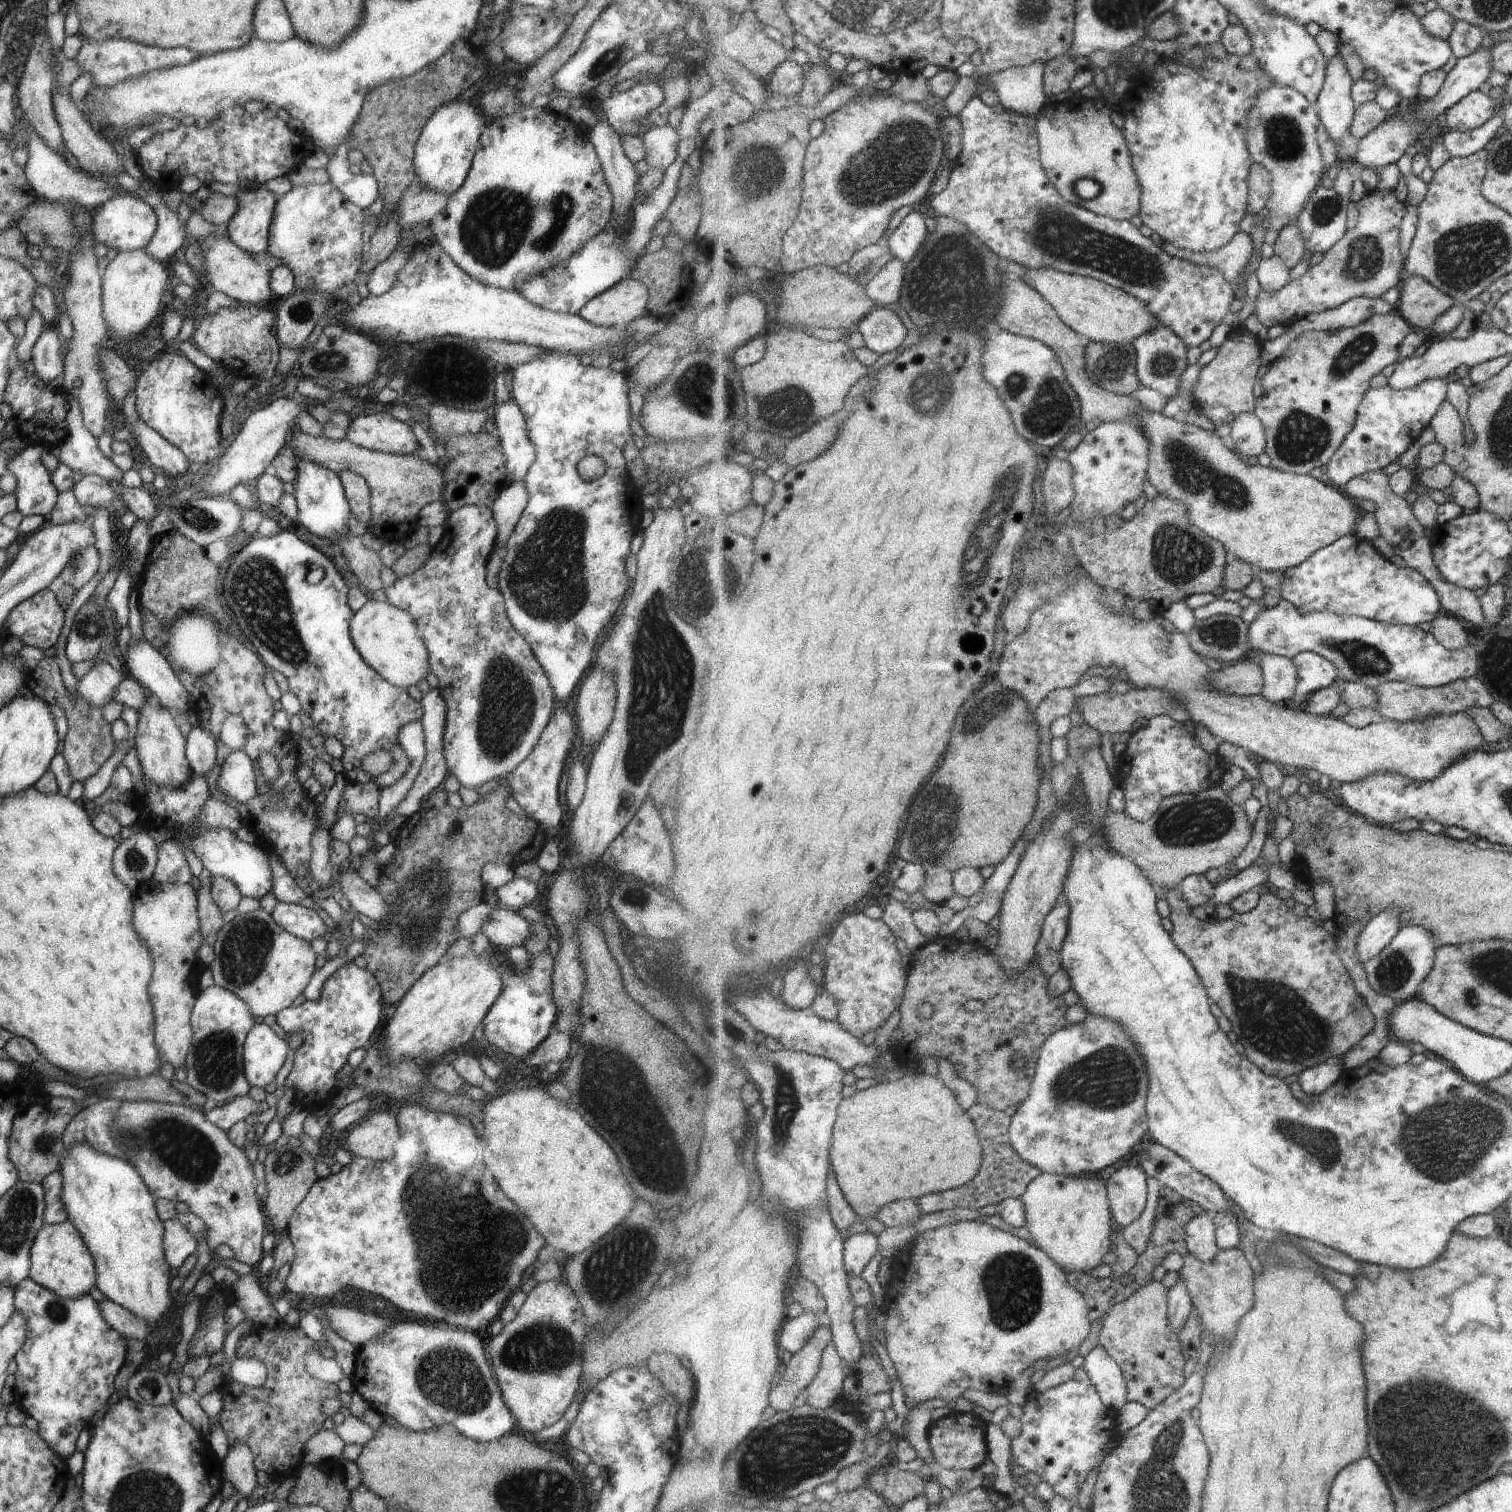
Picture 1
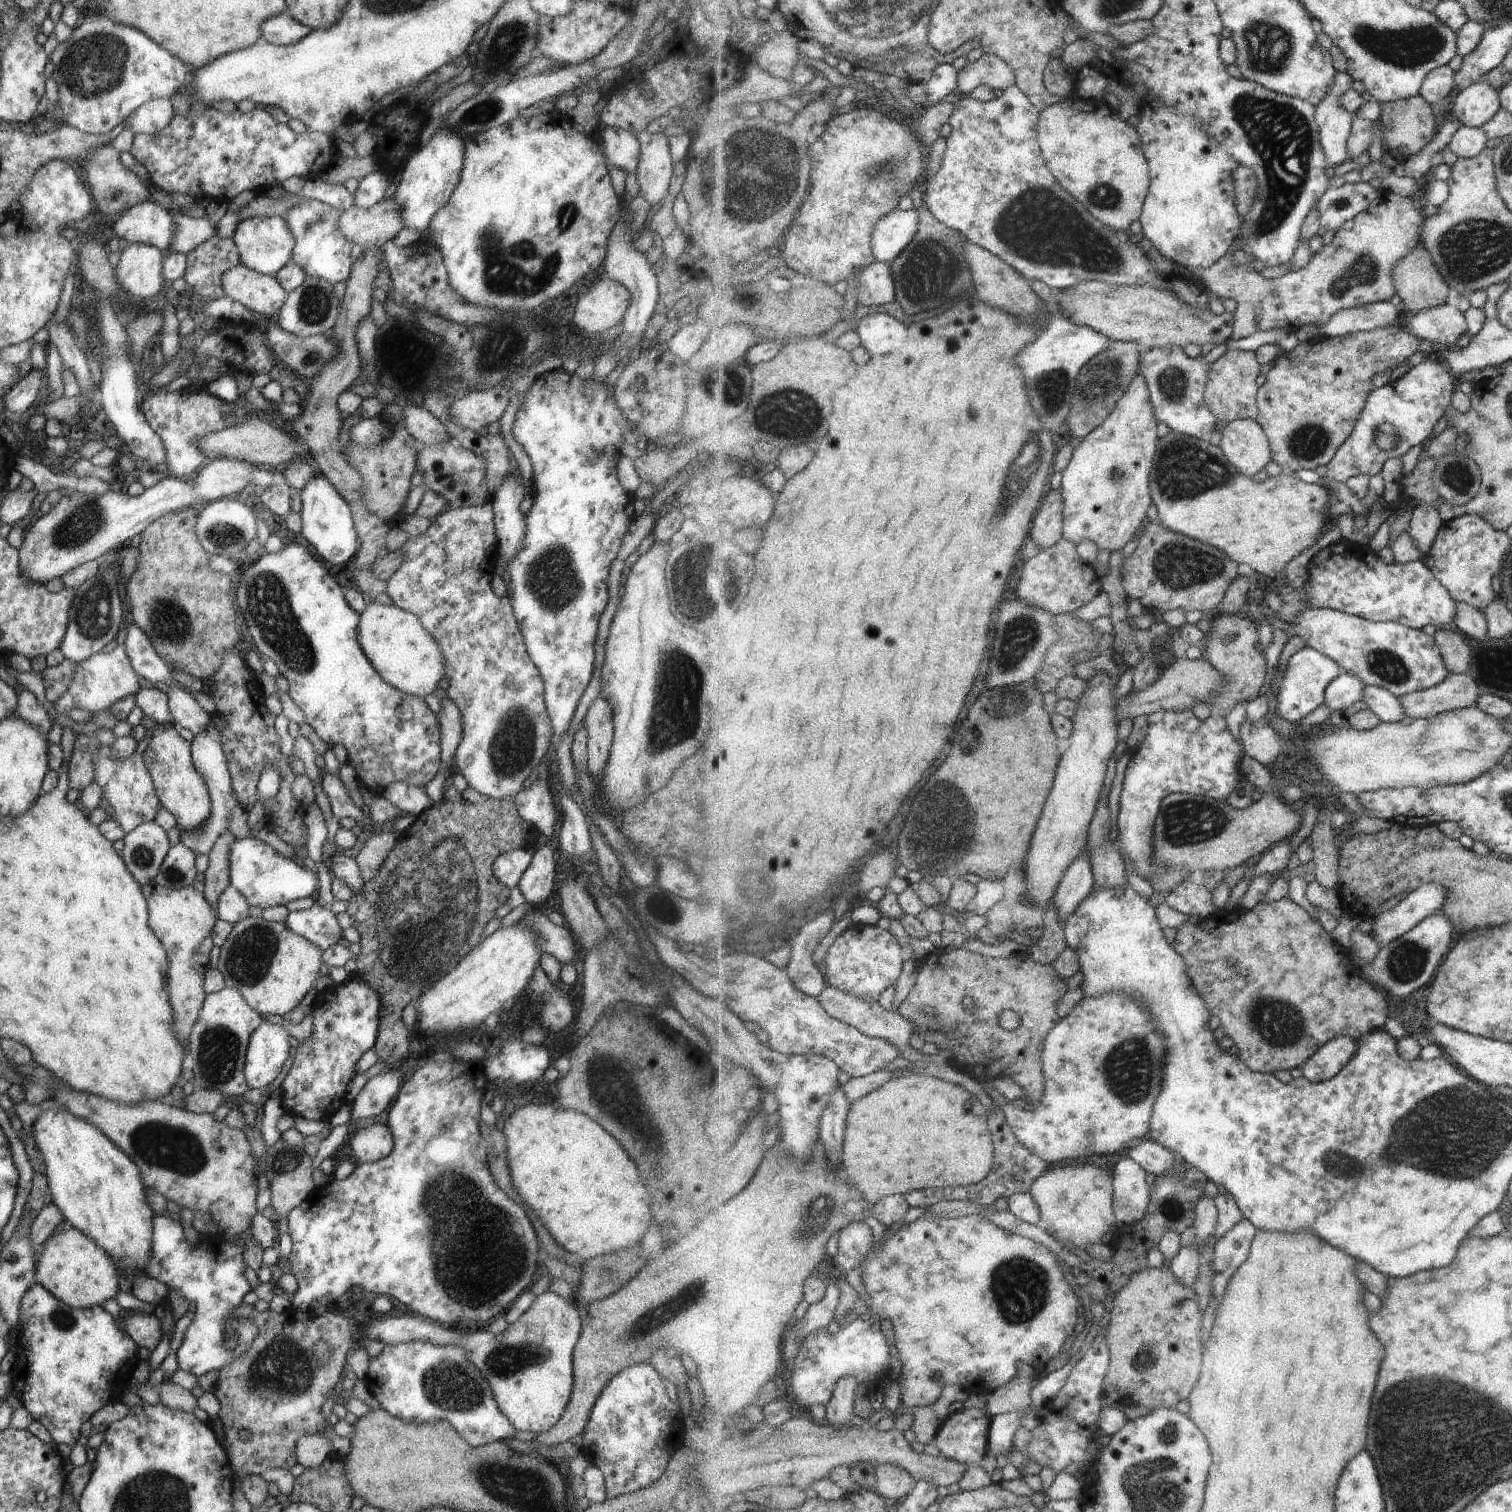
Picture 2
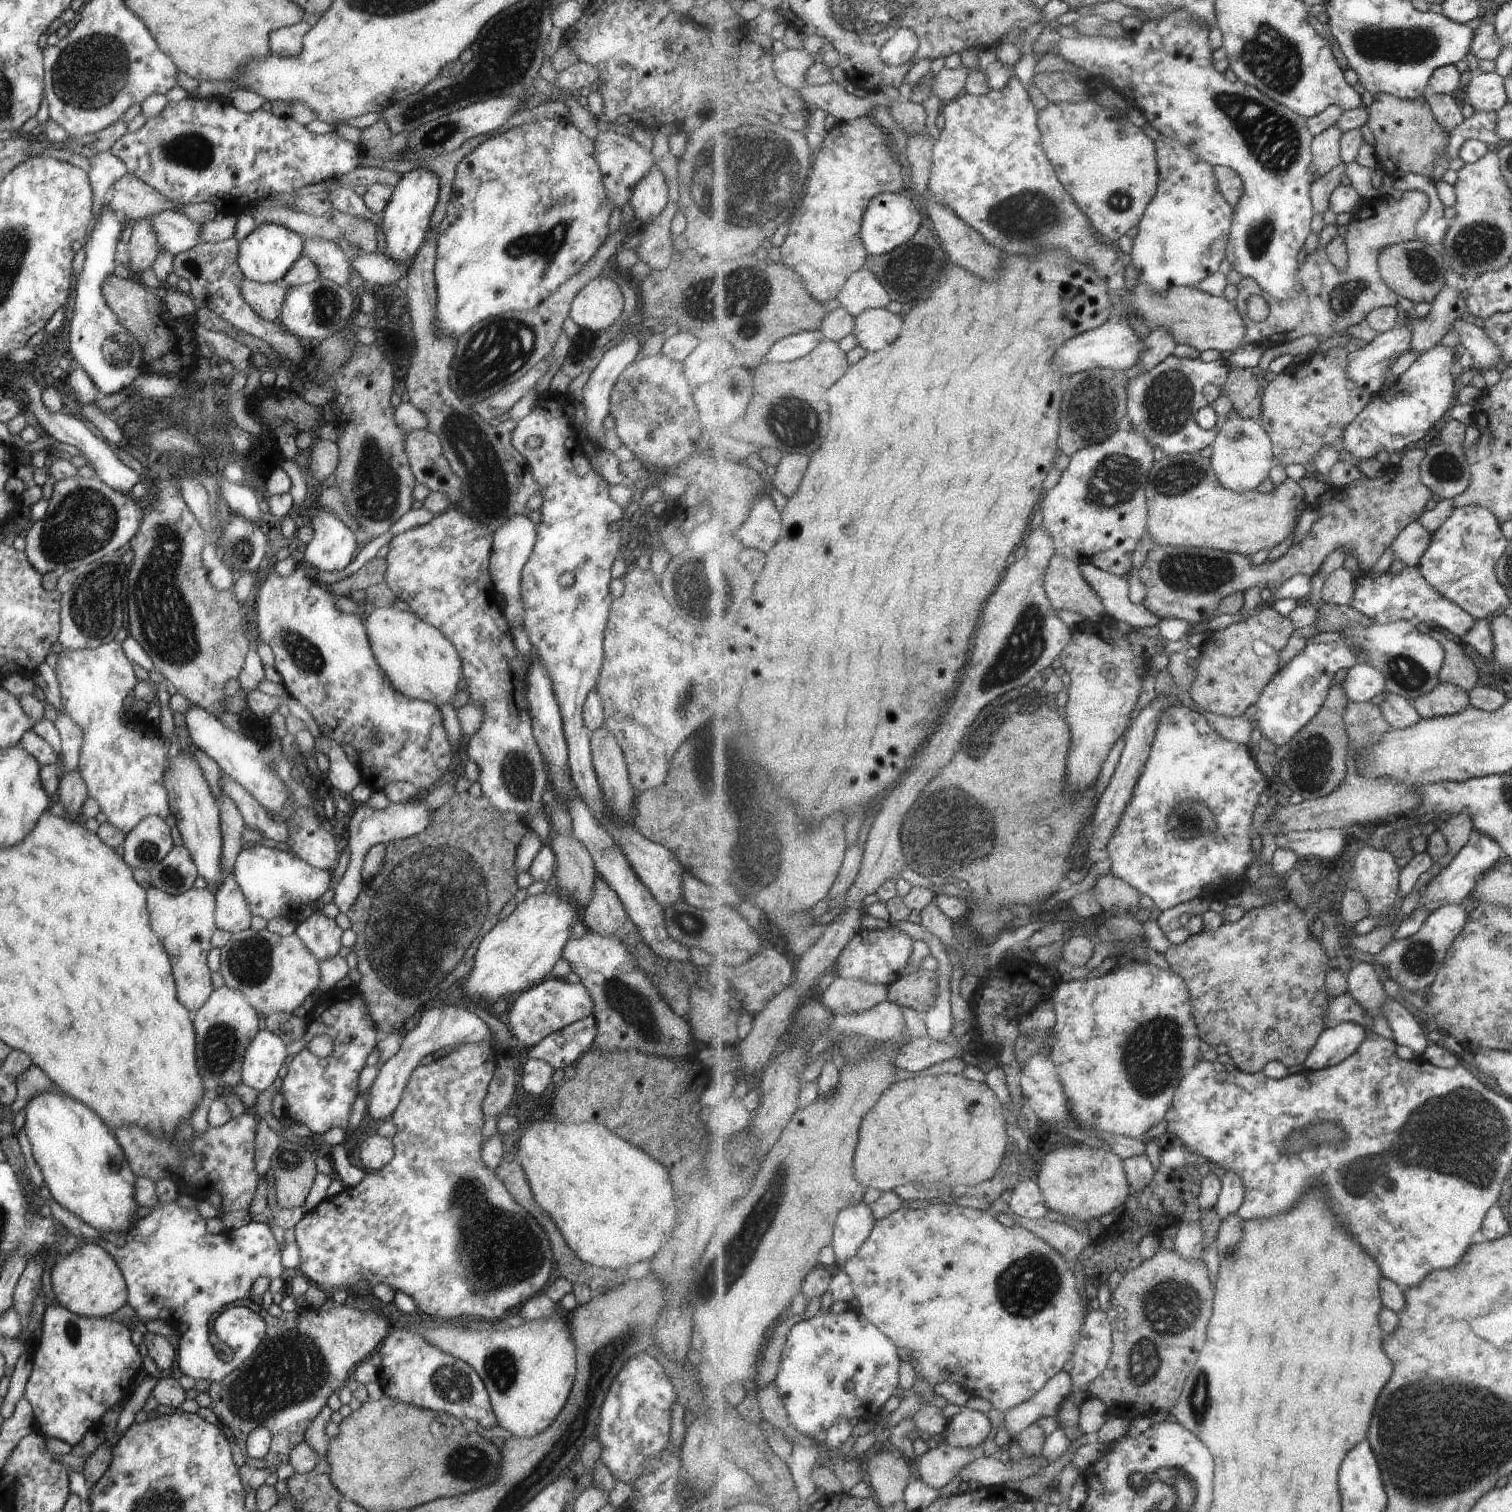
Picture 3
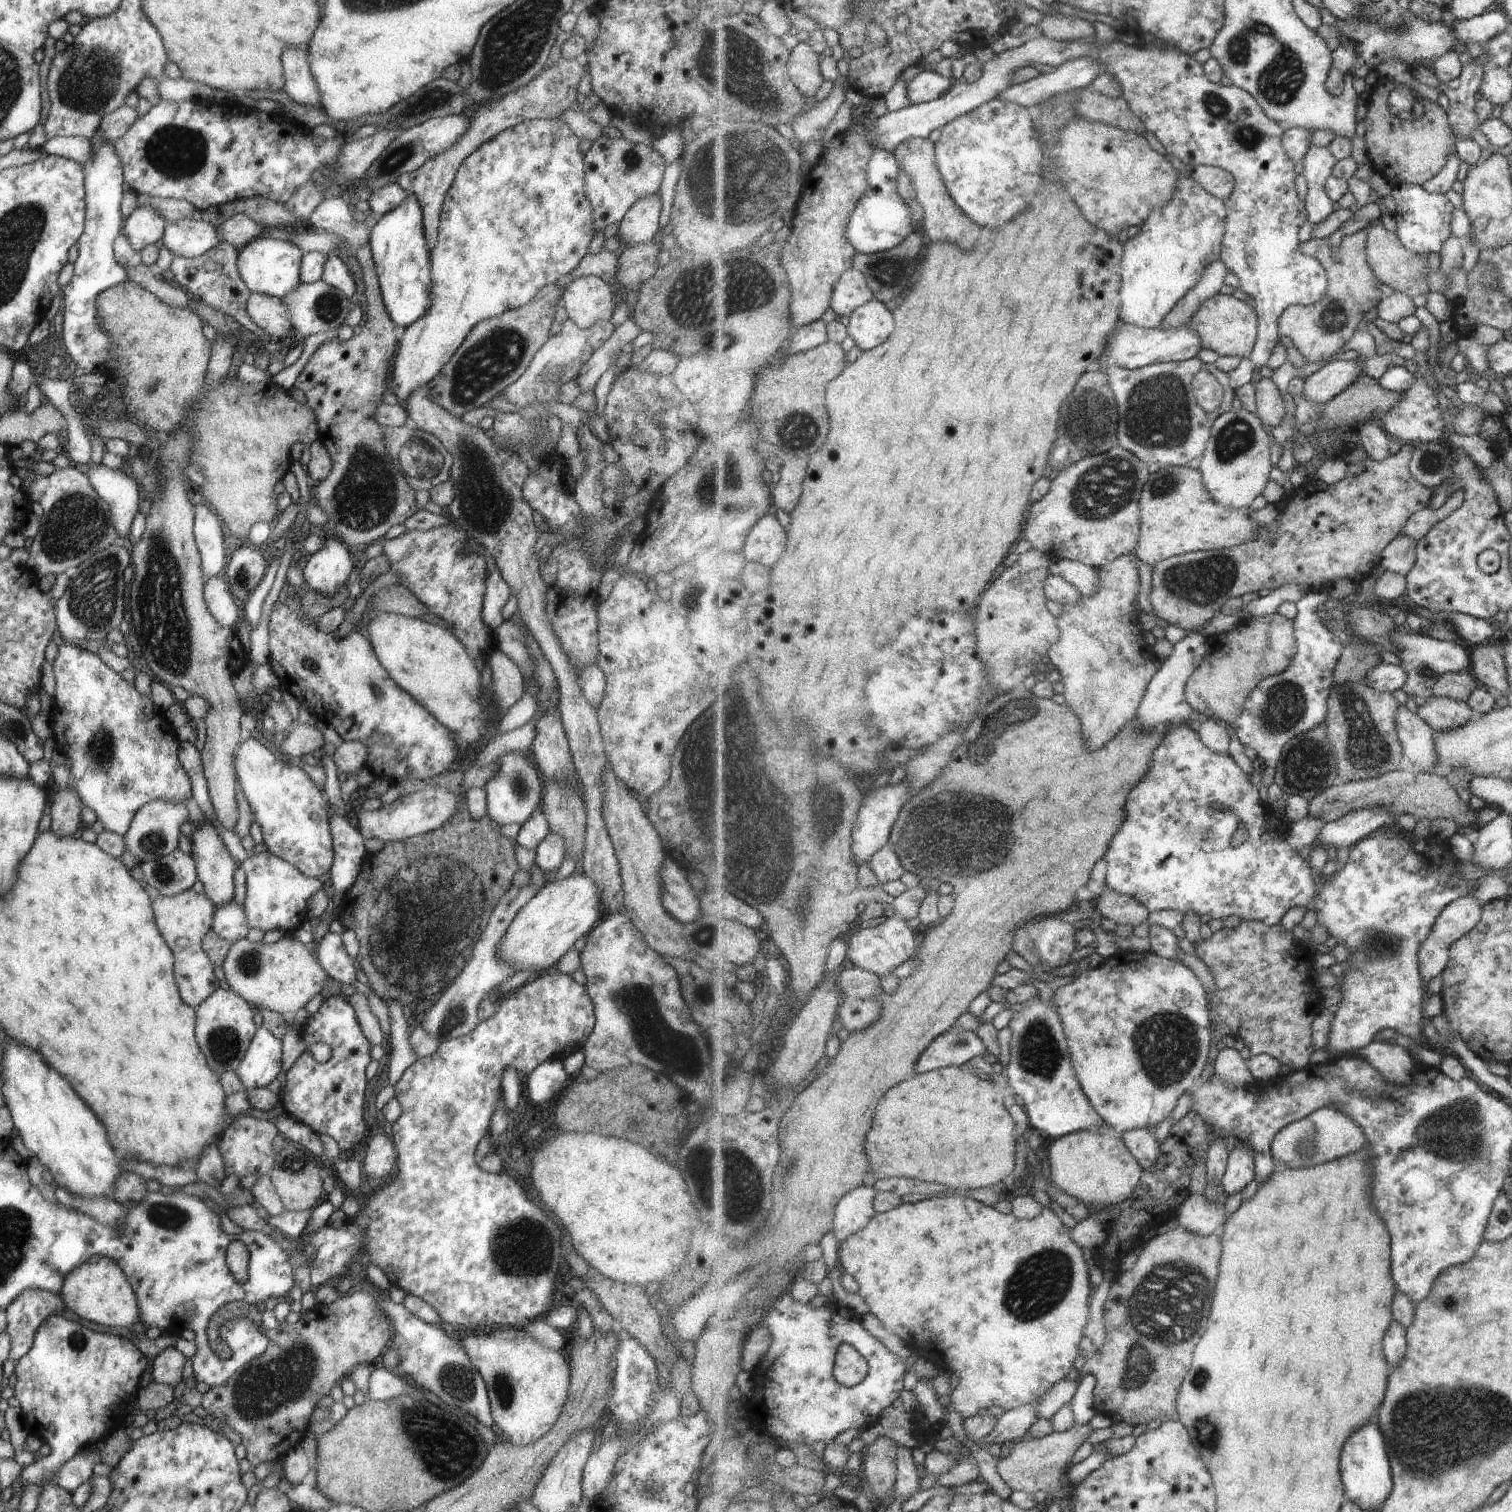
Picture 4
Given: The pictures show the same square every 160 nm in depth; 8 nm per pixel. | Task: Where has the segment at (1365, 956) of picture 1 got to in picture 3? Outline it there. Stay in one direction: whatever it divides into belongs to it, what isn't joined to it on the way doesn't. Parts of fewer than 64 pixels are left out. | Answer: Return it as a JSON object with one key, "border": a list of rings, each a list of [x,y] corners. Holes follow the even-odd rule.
{"border":[[[1474,830],[1471,833],[1470,841],[1450,861],[1447,868],[1443,868],[1424,888],[1415,910],[1426,907],[1431,913],[1447,905],[1463,905],[1468,902],[1469,895],[1476,887],[1476,880],[1490,868],[1493,868],[1499,861],[1505,860],[1502,848],[1490,839],[1486,834]]]}

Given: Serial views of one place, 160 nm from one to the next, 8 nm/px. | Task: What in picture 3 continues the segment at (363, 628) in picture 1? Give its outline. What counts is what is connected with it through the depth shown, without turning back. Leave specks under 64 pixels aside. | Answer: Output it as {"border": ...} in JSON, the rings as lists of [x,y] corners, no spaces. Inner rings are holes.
{"border":[[[393,607],[374,608],[362,619],[371,652],[399,693],[432,702],[436,707],[450,704],[457,692],[456,683],[462,678],[460,659],[453,643],[440,630],[425,624],[410,610],[400,611]]]}

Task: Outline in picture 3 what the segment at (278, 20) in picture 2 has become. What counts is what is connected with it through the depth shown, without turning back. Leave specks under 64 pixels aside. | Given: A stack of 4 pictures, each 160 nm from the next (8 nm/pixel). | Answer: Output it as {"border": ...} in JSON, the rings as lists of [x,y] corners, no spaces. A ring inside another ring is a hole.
{"border":[[[311,15],[292,25],[269,31],[267,36],[268,49],[274,55],[284,57],[299,54],[303,35],[316,23],[318,18],[319,15]]]}

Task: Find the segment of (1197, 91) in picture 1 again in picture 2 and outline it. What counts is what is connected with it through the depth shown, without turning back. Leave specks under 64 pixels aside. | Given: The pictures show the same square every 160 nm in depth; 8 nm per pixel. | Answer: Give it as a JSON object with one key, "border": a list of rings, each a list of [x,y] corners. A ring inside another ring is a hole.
{"border":[[[1148,90],[1148,93],[1138,100],[1139,102],[1139,123],[1136,126],[1140,132],[1140,137],[1143,143],[1143,150],[1145,158],[1148,160],[1150,168],[1150,174],[1152,181],[1150,184],[1150,191],[1147,195],[1145,206],[1140,218],[1140,224],[1142,225],[1142,232],[1154,246],[1157,248],[1161,255],[1166,259],[1173,262],[1174,266],[1181,266],[1192,270],[1193,267],[1207,268],[1215,262],[1223,258],[1228,252],[1234,249],[1235,238],[1239,237],[1241,232],[1243,220],[1240,216],[1238,200],[1236,197],[1236,186],[1234,185],[1233,171],[1240,167],[1240,164],[1234,159],[1227,151],[1225,147],[1222,147],[1213,137],[1210,137],[1200,126],[1200,122],[1196,119],[1195,115],[1178,113],[1173,107],[1170,107],[1161,97],[1152,95],[1152,92]]]}

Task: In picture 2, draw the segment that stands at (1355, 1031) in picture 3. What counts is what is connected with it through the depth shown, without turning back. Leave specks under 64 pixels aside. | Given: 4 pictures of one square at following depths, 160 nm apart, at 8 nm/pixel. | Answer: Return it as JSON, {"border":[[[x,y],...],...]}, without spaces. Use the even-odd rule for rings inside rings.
{"border":[[[1337,1037],[1322,1046],[1302,1067],[1303,1076],[1312,1083],[1335,1078],[1358,1051],[1358,1040]]]}

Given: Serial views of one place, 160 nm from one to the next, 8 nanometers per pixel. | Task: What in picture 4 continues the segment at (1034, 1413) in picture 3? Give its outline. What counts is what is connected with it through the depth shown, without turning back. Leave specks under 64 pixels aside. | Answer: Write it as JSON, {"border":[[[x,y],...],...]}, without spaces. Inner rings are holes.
{"border":[[[1063,1379],[1044,1394],[1035,1404],[1039,1419],[1052,1420],[1052,1418],[1067,1405],[1072,1404],[1073,1397],[1078,1391],[1078,1385],[1074,1381]]]}

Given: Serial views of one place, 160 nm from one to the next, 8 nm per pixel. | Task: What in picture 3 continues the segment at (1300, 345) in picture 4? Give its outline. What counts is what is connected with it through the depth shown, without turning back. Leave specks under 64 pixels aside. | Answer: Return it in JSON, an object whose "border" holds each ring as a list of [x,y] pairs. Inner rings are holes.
{"border":[[[1408,191],[1405,192],[1401,200],[1394,199],[1387,193],[1372,199],[1363,200],[1362,207],[1355,213],[1353,219],[1349,223],[1348,231],[1344,242],[1347,246],[1348,253],[1348,267],[1344,272],[1339,272],[1331,260],[1327,258],[1327,244],[1339,236],[1339,228],[1334,225],[1327,225],[1320,234],[1321,244],[1319,248],[1312,254],[1305,258],[1304,263],[1300,266],[1300,282],[1304,284],[1304,293],[1299,297],[1292,298],[1291,301],[1280,301],[1275,297],[1271,297],[1267,291],[1264,291],[1258,282],[1251,277],[1245,277],[1237,284],[1238,296],[1235,299],[1237,308],[1240,310],[1241,316],[1244,316],[1244,323],[1248,328],[1247,342],[1259,344],[1262,343],[1261,335],[1267,340],[1271,340],[1273,344],[1283,344],[1307,334],[1313,334],[1319,340],[1328,338],[1330,336],[1338,336],[1337,332],[1353,326],[1353,324],[1363,323],[1368,314],[1373,310],[1386,306],[1397,306],[1401,296],[1392,289],[1384,281],[1380,273],[1380,254],[1381,251],[1388,246],[1398,245],[1407,241],[1415,241],[1418,238],[1417,225],[1419,221],[1427,214],[1430,207],[1430,200],[1427,194],[1421,191]],[[1251,296],[1262,296],[1267,304],[1270,306],[1270,315],[1262,323],[1251,320],[1251,317],[1245,314],[1247,298]]]}

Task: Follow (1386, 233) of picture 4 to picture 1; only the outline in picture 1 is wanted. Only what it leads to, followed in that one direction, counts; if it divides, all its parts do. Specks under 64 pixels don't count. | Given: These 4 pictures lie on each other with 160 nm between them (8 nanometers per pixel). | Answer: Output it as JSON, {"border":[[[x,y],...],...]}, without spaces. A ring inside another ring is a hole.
{"border":[[[1412,276],[1402,281],[1397,310],[1417,331],[1431,332],[1436,320],[1455,306],[1455,299],[1427,279]]]}

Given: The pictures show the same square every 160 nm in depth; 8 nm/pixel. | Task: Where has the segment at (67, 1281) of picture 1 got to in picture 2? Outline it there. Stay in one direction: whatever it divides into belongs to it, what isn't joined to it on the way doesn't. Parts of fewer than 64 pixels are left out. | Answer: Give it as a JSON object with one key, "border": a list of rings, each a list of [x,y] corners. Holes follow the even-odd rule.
{"border":[[[66,1226],[63,1231],[49,1235],[39,1246],[40,1257],[34,1270],[34,1282],[47,1289],[56,1299],[71,1308],[101,1305],[119,1291],[119,1270],[108,1254],[76,1228]]]}

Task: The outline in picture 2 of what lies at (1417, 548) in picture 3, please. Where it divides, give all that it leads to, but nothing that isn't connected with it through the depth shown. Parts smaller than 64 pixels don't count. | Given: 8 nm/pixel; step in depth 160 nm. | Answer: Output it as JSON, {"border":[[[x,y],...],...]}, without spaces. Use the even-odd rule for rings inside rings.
{"border":[[[1414,504],[1407,530],[1424,556],[1432,549],[1443,523],[1437,504]]]}

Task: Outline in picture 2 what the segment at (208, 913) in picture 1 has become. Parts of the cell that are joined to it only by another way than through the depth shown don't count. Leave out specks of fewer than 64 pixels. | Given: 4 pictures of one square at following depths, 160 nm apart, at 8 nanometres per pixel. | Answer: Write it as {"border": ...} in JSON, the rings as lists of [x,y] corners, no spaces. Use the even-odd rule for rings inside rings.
{"border":[[[228,828],[216,838],[211,850],[208,852],[208,865],[203,873],[203,889],[205,900],[209,906],[216,910],[218,896],[230,884],[228,878],[229,849],[235,838]]]}

